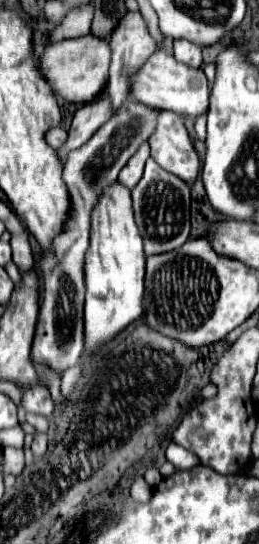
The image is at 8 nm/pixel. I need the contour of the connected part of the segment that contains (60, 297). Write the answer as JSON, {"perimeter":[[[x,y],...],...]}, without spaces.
{"perimeter":[[[128,100],[122,110],[100,126],[80,150],[74,150],[68,156],[62,178],[68,186],[70,212],[64,222],[64,230],[54,236],[50,250],[44,250],[40,258],[42,298],[32,342],[34,364],[48,364],[58,374],[64,374],[80,360],[84,350],[84,256],[90,246],[90,214],[104,194],[104,188],[118,180],[120,170],[134,156],[138,146],[150,138],[156,128],[156,116],[156,110]]]}

